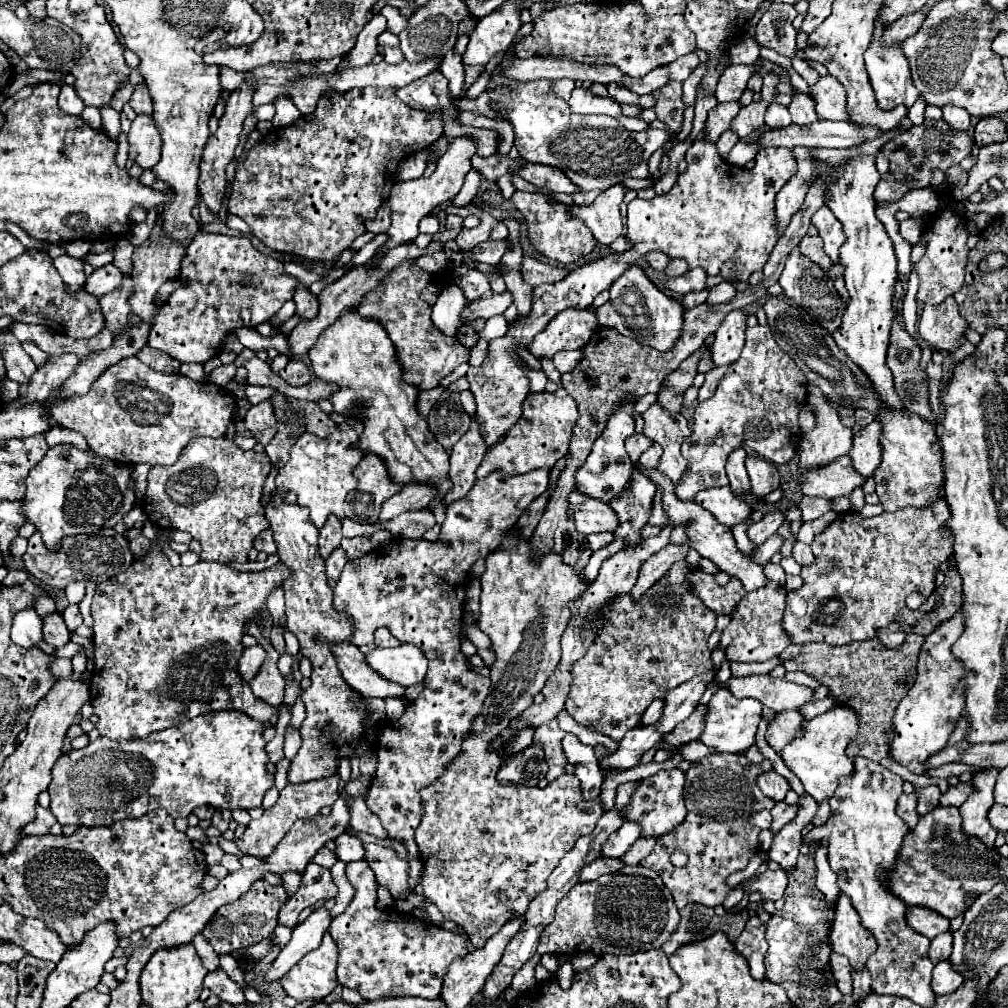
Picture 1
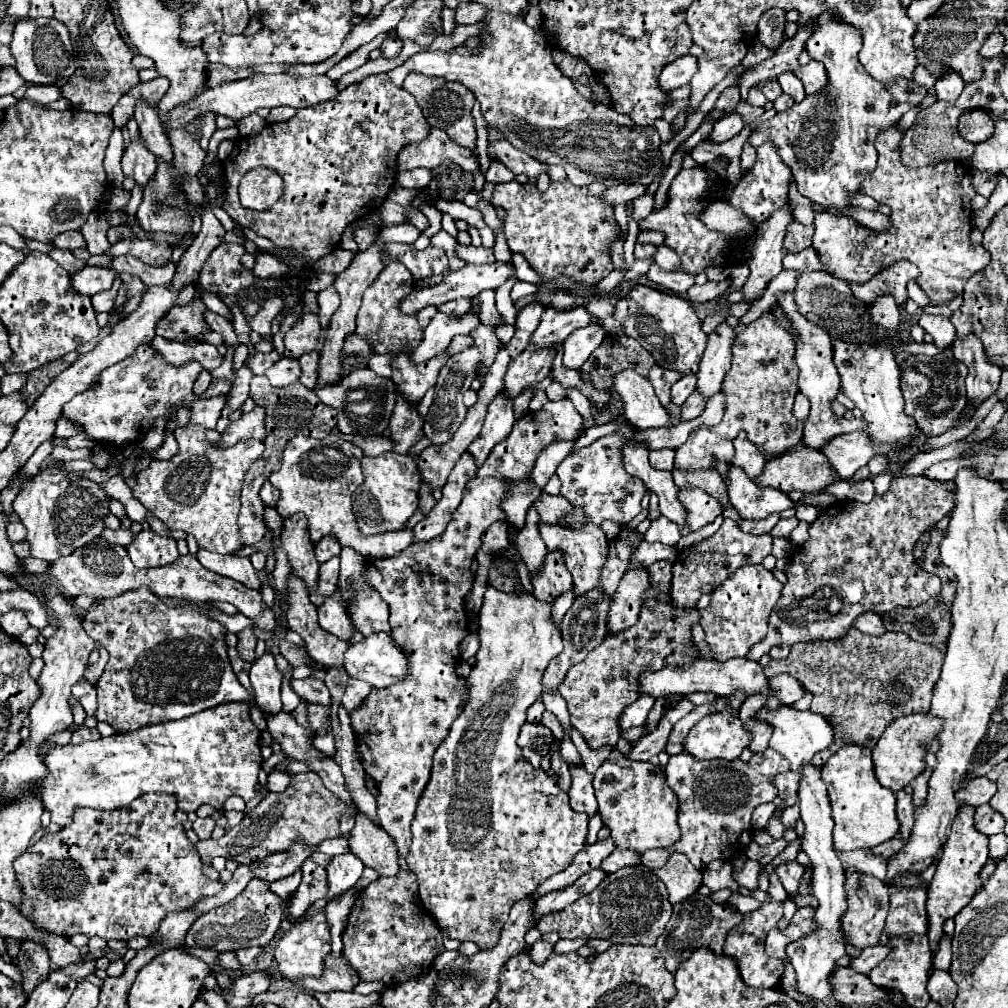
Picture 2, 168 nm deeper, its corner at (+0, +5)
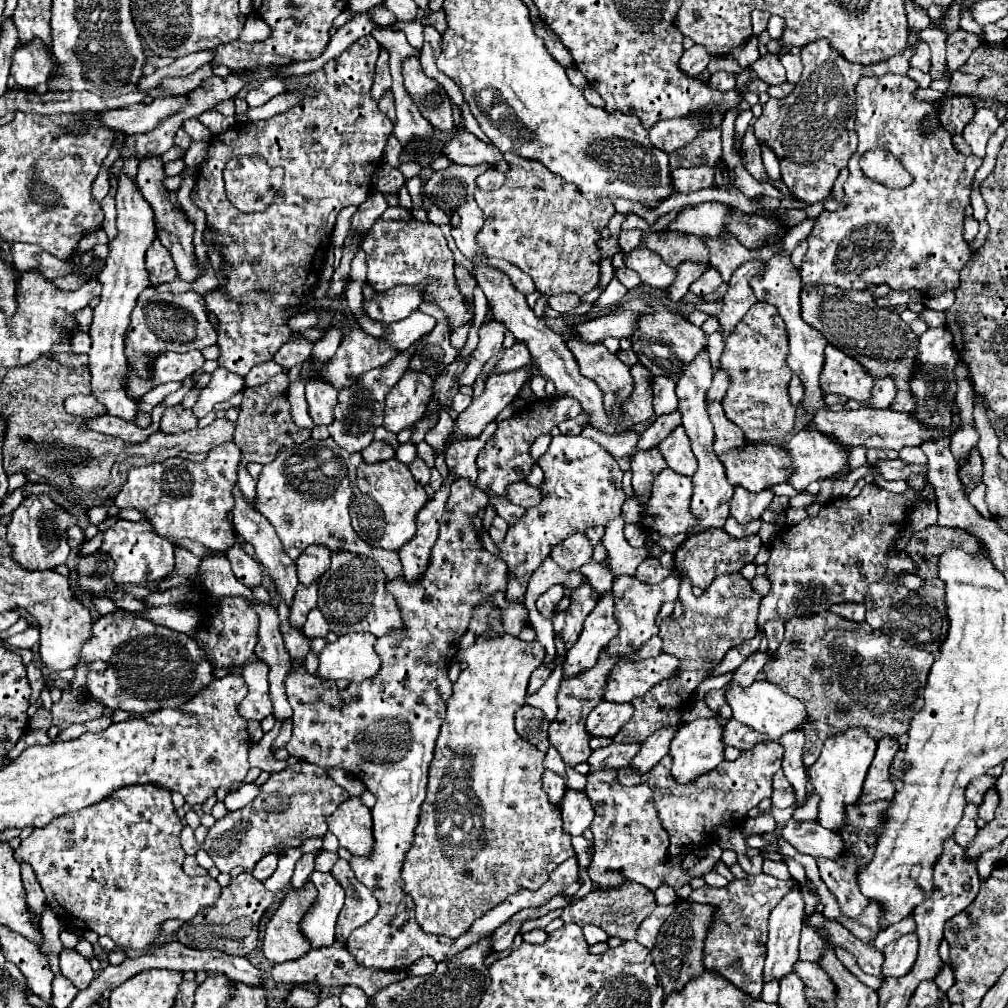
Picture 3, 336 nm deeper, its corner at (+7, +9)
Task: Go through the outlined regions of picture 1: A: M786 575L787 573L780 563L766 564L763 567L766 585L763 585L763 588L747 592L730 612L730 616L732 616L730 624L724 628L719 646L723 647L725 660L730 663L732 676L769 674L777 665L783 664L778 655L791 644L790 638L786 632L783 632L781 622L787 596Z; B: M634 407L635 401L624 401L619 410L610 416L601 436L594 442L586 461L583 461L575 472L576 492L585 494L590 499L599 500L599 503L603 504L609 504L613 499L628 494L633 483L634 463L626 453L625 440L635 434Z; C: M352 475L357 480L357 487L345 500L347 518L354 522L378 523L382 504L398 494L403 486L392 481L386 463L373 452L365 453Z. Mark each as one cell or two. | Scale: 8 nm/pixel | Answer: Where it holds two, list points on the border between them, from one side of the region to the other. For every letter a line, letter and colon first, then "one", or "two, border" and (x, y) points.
A: two, border (777, 656), (774, 655), (769, 659), (759, 662), (729, 662)
B: one
C: one

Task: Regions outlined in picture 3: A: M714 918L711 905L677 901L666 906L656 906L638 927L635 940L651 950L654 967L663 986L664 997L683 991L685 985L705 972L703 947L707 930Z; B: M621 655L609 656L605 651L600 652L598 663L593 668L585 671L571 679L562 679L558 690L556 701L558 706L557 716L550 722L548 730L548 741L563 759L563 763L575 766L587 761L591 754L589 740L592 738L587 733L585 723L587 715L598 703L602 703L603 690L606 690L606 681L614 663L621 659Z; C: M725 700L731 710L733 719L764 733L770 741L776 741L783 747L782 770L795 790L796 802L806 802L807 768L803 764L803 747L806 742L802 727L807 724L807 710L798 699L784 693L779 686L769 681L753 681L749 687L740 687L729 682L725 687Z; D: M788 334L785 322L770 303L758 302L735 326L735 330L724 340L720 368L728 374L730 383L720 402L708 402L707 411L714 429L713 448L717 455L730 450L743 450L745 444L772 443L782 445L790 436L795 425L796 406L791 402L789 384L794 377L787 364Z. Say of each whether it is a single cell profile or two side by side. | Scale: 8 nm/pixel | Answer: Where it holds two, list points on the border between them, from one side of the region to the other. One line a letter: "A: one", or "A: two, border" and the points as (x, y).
A: two, border (678, 901), (673, 912), (658, 930), (651, 950)
B: one
C: two, border (801, 730), (790, 730), (778, 742)
D: two, border (720, 401), (724, 414), (742, 431), (746, 443)

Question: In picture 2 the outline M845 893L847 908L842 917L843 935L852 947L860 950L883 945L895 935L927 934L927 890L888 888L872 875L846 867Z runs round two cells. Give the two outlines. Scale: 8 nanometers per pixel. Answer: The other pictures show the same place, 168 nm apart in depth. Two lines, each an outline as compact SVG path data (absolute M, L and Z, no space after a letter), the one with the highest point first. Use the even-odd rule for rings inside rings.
M846 867L845 871L847 908L842 917L841 930L852 947L860 950L875 947L879 944L880 936L885 928L886 916L889 913L889 888L874 876L855 868Z
M889 888L889 913L879 944L895 935L927 934L927 890L921 888Z

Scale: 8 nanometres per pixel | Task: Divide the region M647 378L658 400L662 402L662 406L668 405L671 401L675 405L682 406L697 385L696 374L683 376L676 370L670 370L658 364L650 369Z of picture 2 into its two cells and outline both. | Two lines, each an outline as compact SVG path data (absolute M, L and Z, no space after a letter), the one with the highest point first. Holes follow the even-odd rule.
M658 364L650 369L647 378L653 386L658 400L662 402L662 406L671 402L671 388L682 377L683 375L678 371L658 366Z
M684 375L671 388L671 401L675 405L682 406L688 396L695 391L697 385L697 375Z

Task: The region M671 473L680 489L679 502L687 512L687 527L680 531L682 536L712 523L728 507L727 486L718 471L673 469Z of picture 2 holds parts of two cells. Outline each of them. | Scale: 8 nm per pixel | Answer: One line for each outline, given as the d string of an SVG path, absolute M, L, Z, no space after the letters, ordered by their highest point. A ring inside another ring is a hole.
M671 470L674 483L679 489L700 488L706 494L714 496L721 507L726 508L729 504L729 496L725 479L715 470L681 471Z
M700 488L680 489L679 502L687 512L687 527L680 531L682 536L698 531L708 523L712 523L723 511L718 500Z

